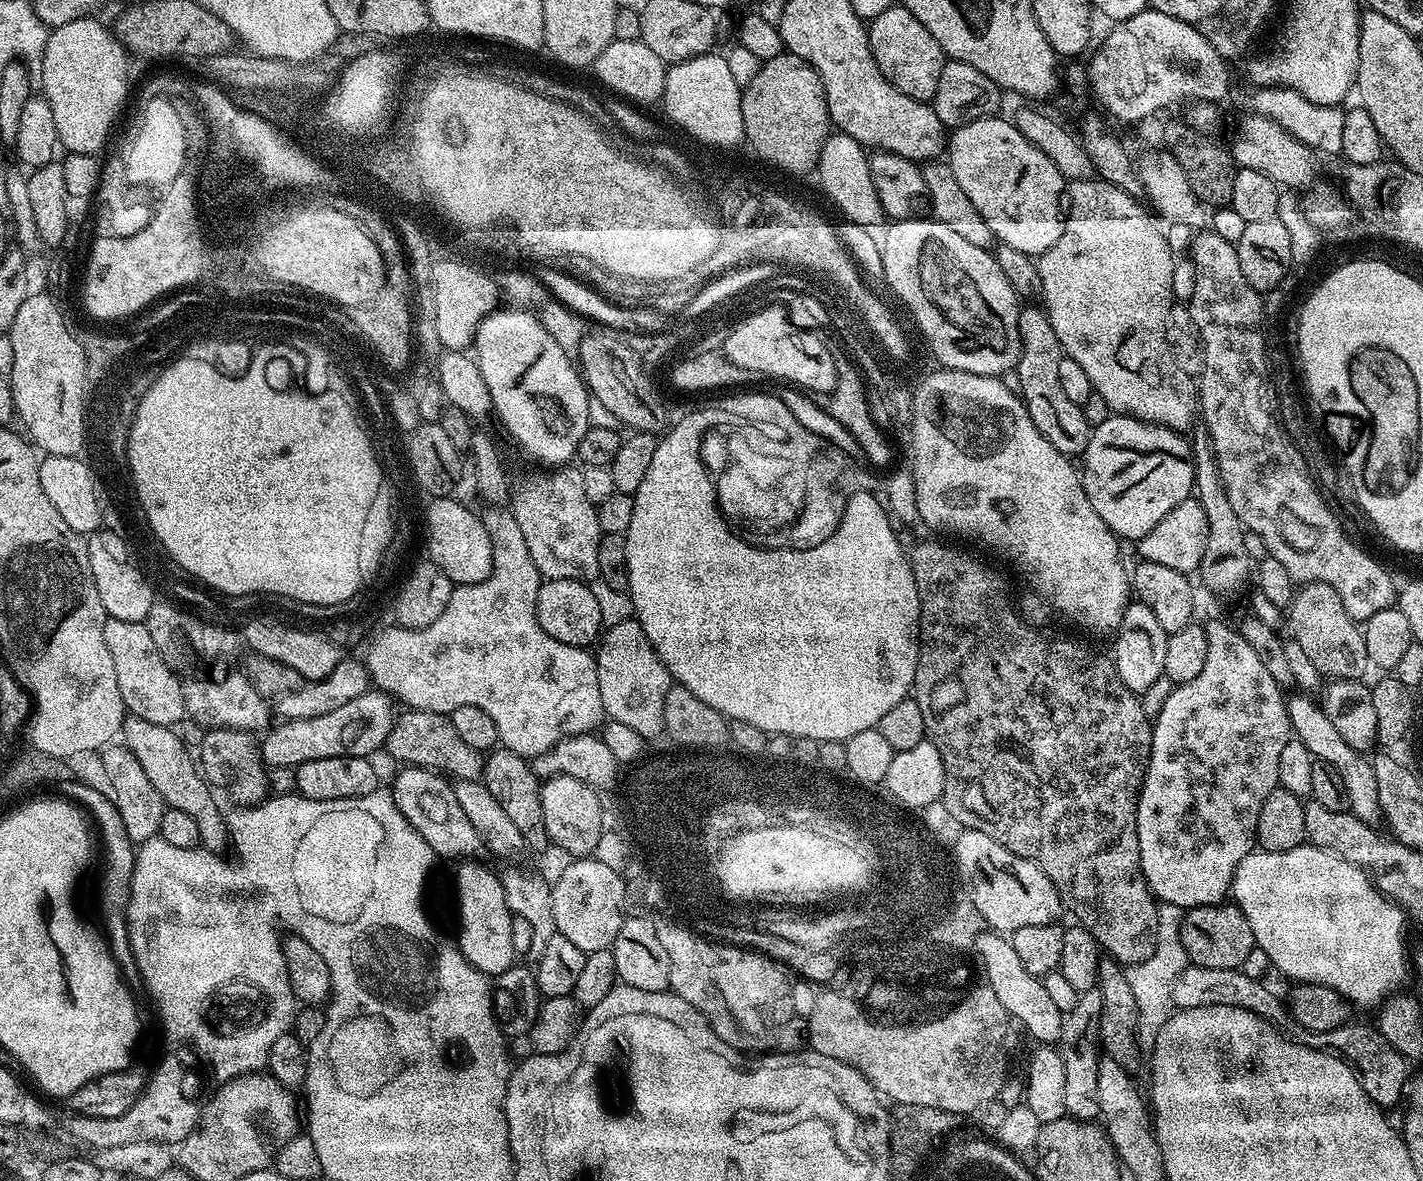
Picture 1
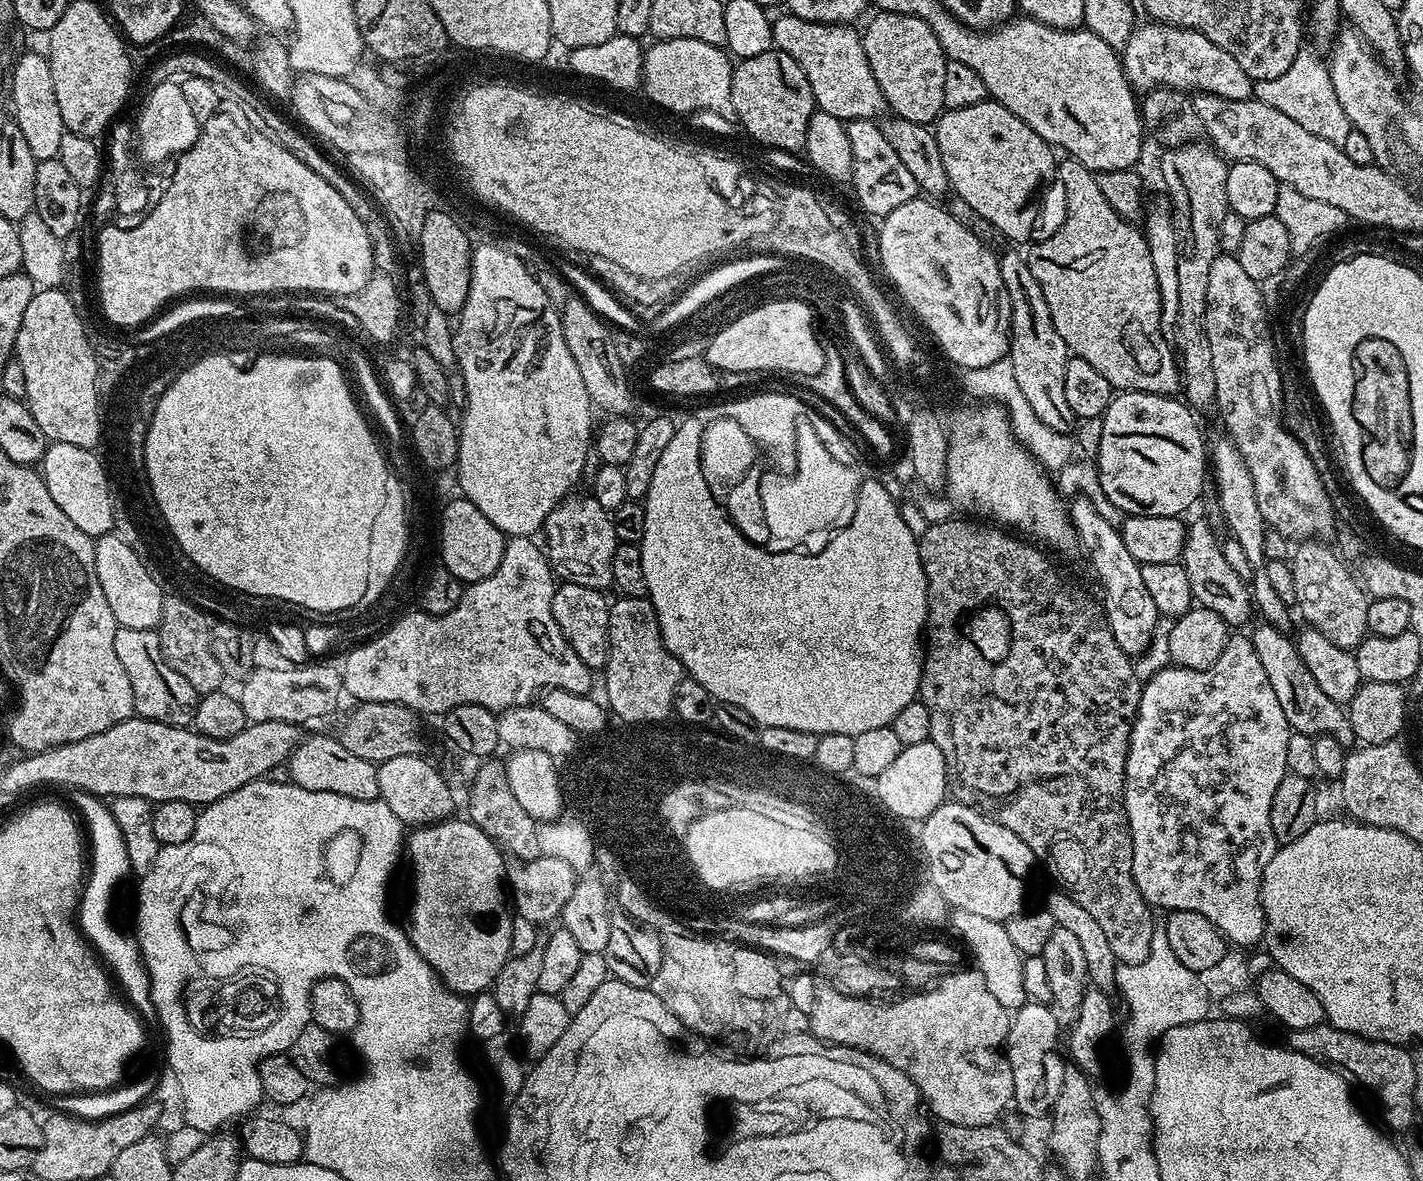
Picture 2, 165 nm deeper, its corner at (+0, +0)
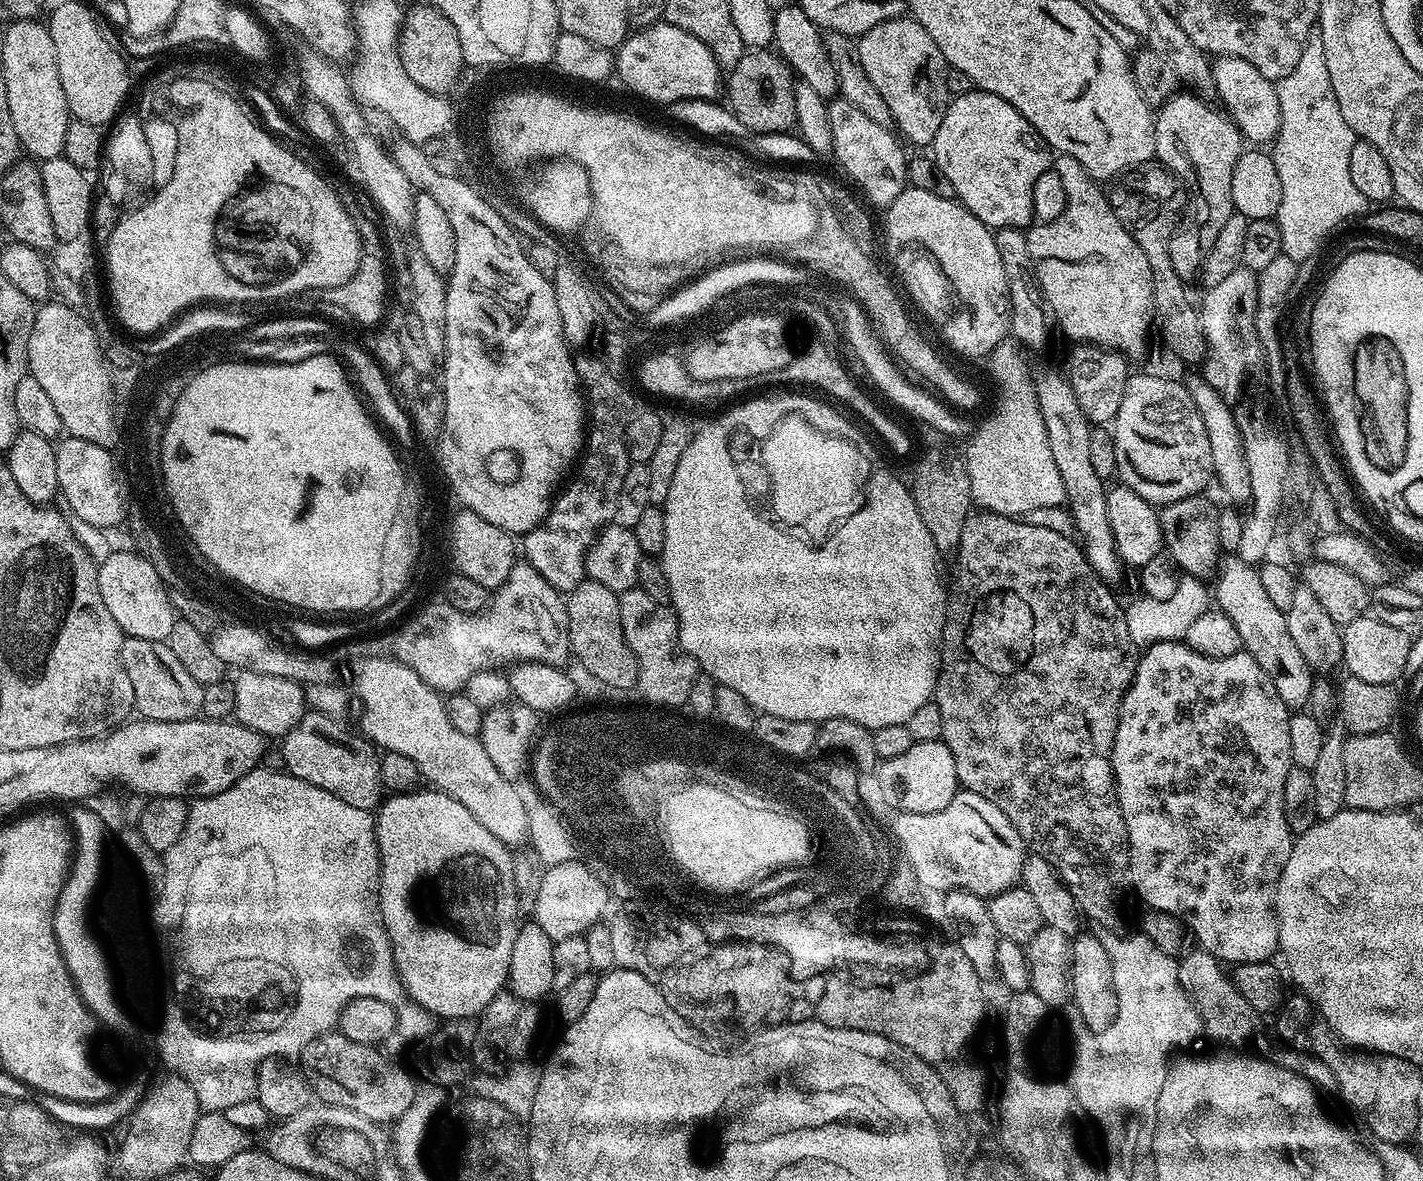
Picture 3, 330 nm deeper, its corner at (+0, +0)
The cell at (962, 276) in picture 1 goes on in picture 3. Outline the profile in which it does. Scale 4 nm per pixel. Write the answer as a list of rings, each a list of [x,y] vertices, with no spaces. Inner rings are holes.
[[[911,186],[905,187],[892,204],[887,205],[888,217],[884,220],[886,236],[896,236],[896,240],[924,240],[948,268],[952,284],[960,288],[960,296],[968,300],[972,316],[956,320],[948,328],[950,346],[960,348],[968,358],[987,358],[1009,335],[1012,326],[1012,303],[1008,293],[1006,269],[994,246],[994,232],[983,224],[976,215],[955,198],[942,198],[930,190]]]

